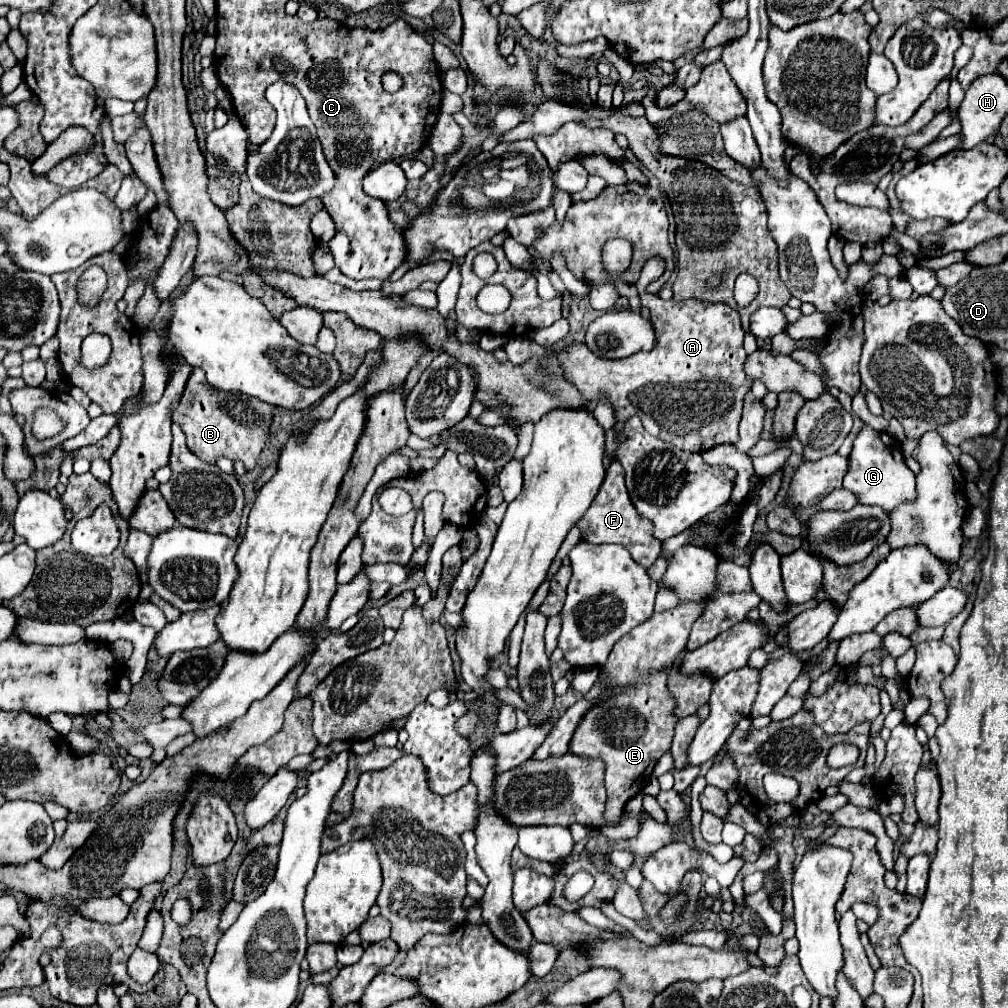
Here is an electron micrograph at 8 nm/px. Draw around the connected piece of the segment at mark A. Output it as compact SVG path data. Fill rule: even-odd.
M654 257L647 261L636 283L640 302L650 311L651 322L657 333L657 343L649 353L637 353L625 359L601 359L595 357L583 343L569 343L563 351L549 351L529 339L513 337L505 345L505 353L513 365L521 365L531 357L559 357L559 365L563 369L563 377L573 383L583 399L589 403L597 403L601 397L607 397L615 411L615 425L607 431L605 437L617 437L623 429L623 423L639 415L645 423L645 429L651 431L651 435L663 439L665 443L671 443L675 447L683 447L683 451L695 451L703 453L719 443L735 443L737 441L737 425L741 419L743 409L743 395L751 391L751 379L745 377L741 371L741 363L745 361L747 353L743 349L743 335L739 313L727 303L707 303L699 299L685 299L685 301L663 301L658 294L650 294L645 291L646 286L658 279L665 270L665 262L660 257Z

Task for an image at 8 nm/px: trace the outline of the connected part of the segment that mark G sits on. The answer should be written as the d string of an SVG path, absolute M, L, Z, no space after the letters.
M869 425L859 431L853 443L853 451L849 455L849 471L843 479L843 487L853 491L861 505L879 505L887 513L891 513L901 503L913 503L917 499L915 473L905 463L901 443L889 433L875 431Z

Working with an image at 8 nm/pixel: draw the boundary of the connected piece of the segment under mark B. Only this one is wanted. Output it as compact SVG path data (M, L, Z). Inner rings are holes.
M193 369L187 379L187 387L181 395L179 407L173 411L173 423L177 423L187 435L187 447L203 461L213 463L219 457L241 461L247 471L255 469L263 447L269 441L269 425L273 421L273 405L261 403L249 395L225 393L211 387L203 369Z

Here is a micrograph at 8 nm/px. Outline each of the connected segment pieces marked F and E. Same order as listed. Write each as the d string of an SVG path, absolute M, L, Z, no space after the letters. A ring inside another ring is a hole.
M613 461L609 465L605 481L603 481L597 497L593 499L587 513L579 519L577 527L581 529L583 539L589 543L619 543L619 545L623 545L633 555L633 559L643 567L651 567L655 563L655 559L661 555L661 541L655 539L655 535L651 535L651 521L641 519L639 511L635 511L635 505L631 503L629 491L625 487L623 467L619 461Z
M683 601L671 611L653 613L651 619L643 621L639 627L633 627L623 639L619 639L603 665L603 675L609 677L609 687L629 685L625 691L613 699L591 709L579 723L569 751L583 757L601 757L605 761L605 787L607 787L607 811L605 819L615 823L621 815L623 805L635 797L647 783L653 773L655 763L669 751L675 729L673 701L667 691L667 673L663 669L671 665L677 655L685 649L687 635L701 615L707 601ZM633 687L643 689L647 699L633 699Z

